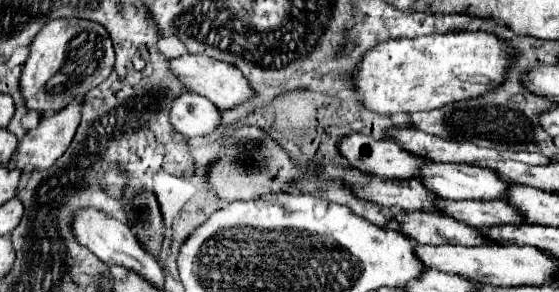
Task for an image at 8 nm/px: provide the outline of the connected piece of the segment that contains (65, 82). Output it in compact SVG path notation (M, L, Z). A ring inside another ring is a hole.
M52 19L42 27L42 31L34 37L30 45L30 55L24 63L22 77L20 77L20 89L26 99L26 105L36 111L60 111L64 109L72 99L86 95L90 89L94 89L100 81L104 81L112 67L114 67L114 47L108 31L104 25L96 21L86 21L86 19Z

